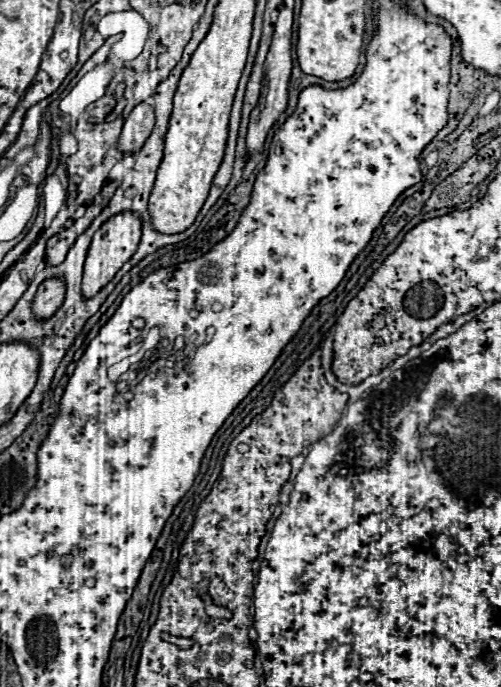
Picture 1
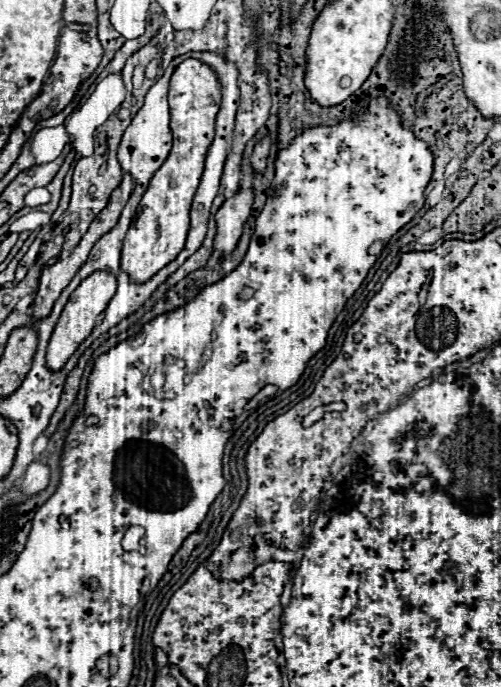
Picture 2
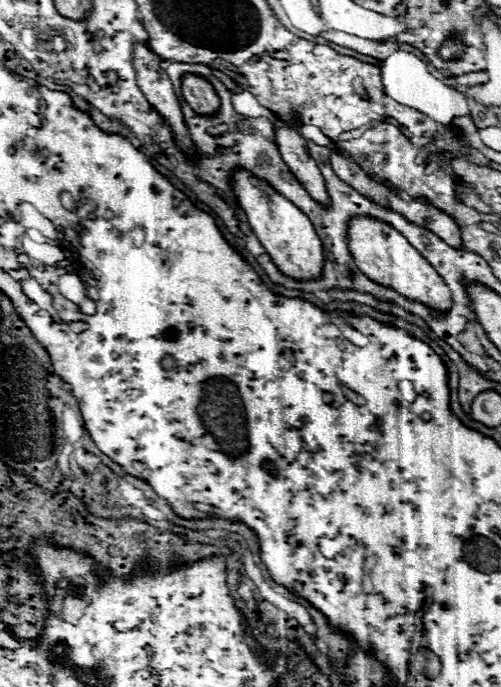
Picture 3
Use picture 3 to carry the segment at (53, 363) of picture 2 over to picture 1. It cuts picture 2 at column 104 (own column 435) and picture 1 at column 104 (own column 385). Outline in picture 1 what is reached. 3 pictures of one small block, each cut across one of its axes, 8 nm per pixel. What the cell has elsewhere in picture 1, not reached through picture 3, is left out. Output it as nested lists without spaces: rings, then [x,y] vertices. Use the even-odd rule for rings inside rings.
[[[132,210],[114,214],[102,224],[102,228],[92,238],[86,256],[84,276],[82,276],[82,296],[94,296],[94,292],[100,292],[100,288],[104,288],[114,278],[114,274],[122,268],[122,264],[130,260],[130,256],[136,252],[140,236],[142,236],[142,222],[140,216]]]

